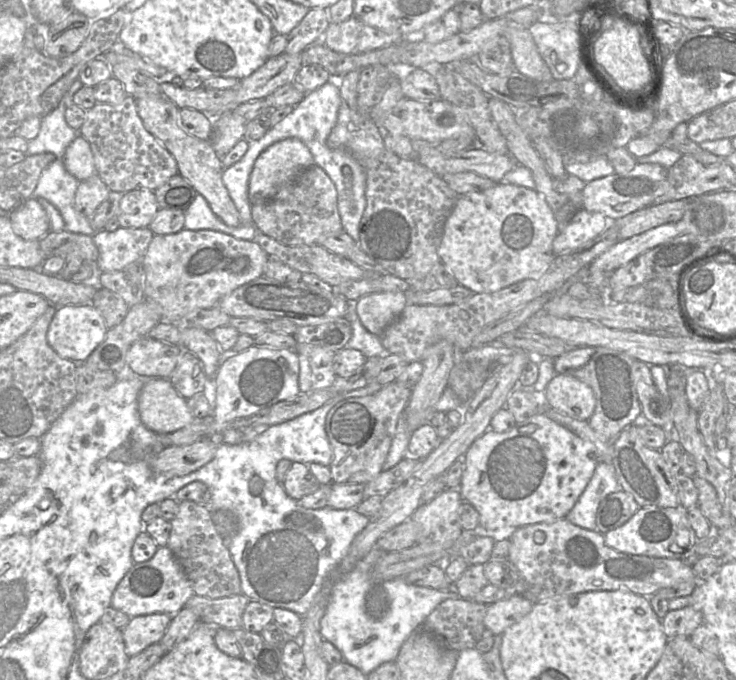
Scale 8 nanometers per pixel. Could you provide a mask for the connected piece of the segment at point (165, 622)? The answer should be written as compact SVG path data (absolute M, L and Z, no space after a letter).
M166 613L132 616L129 623L121 629L129 658L158 643L164 636L172 616Z

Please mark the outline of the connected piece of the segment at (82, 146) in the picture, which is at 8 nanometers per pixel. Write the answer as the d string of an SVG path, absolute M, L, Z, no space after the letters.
M79 133L65 151L64 166L79 182L97 175L90 144Z

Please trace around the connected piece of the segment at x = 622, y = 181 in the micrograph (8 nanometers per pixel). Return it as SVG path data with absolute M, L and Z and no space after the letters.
M636 163L626 174L611 174L587 182L583 190L583 208L600 212L610 219L619 219L651 206L667 191L667 169L654 163Z

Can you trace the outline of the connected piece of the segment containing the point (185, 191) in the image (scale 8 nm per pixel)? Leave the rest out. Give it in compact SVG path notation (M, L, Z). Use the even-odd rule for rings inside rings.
M176 174L155 189L154 194L159 209L185 211L198 193L185 178Z

